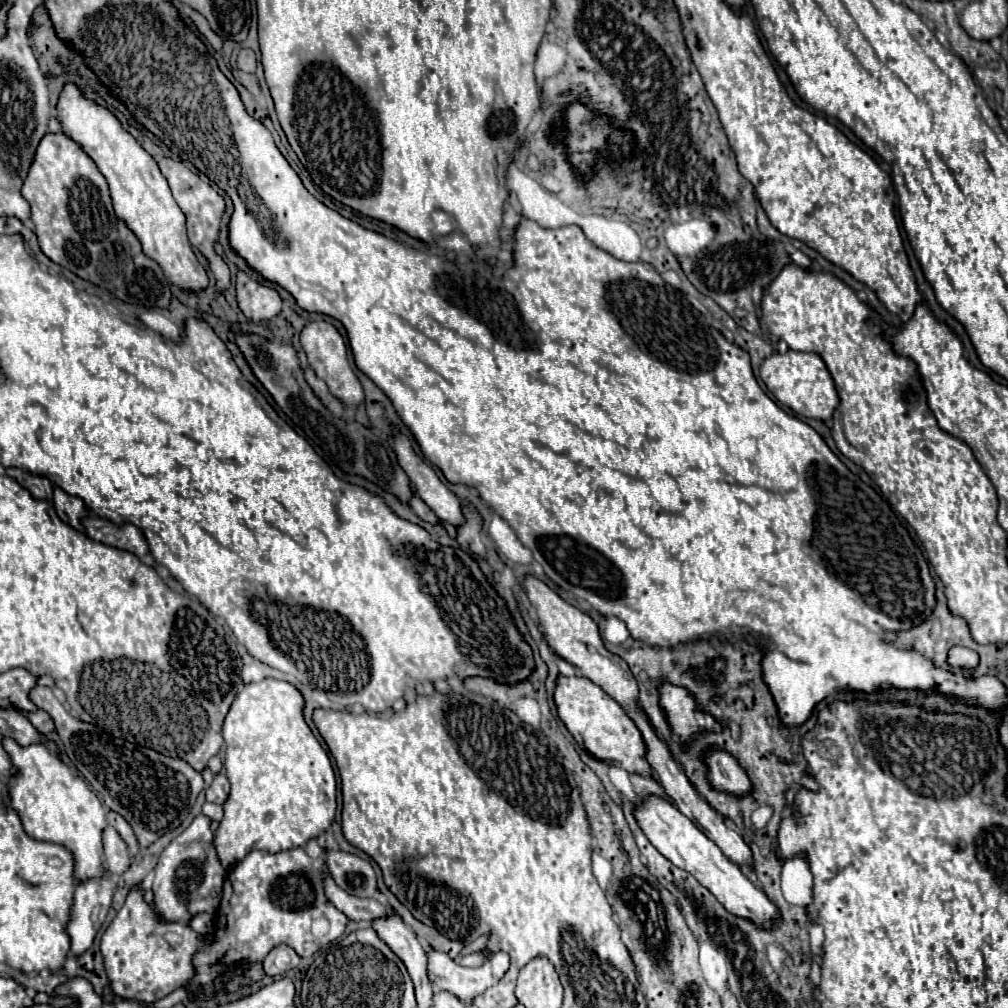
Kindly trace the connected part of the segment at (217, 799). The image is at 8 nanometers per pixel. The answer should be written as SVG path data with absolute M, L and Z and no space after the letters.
M224 773L214 775L214 783L206 789L206 801L216 803L216 805L224 805L228 795L230 795L230 783L228 783L226 775Z

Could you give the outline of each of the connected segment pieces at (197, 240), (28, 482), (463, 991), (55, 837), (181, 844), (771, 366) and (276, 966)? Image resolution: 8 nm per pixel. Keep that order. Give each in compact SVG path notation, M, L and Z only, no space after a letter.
M158 157L156 159L162 175L166 177L172 195L176 197L178 207L184 211L186 215L186 223L188 223L188 239L190 245L196 247L206 259L208 265L212 269L212 275L216 279L216 289L218 291L226 291L230 287L230 269L226 265L226 261L216 253L214 245L218 243L220 237L220 223L222 223L222 215L226 213L226 203L222 199L222 195L204 179L200 179L200 175L196 171L190 171L182 161L174 161L170 157Z
M8 467L6 473L14 479L18 479L18 483L22 483L22 487L26 487L36 499L46 499L46 501L52 501L52 483L42 477L42 475L34 475L34 473L28 473L24 469L18 469L18 467Z
M432 949L428 953L428 977L436 989L452 991L462 1001L472 1001L474 995L480 995L486 991L486 987L492 987L498 983L504 973L508 971L510 959L506 953L494 953L484 965L476 969L468 969L458 965L454 959L450 959L446 953Z
M4 737L2 745L16 769L16 775L8 779L8 799L10 807L20 815L24 831L32 839L60 843L72 851L76 859L76 879L102 875L102 829L106 827L106 811L88 783L42 743L22 747L12 737Z
M198 815L192 821L192 825L176 839L172 839L172 843L160 855L152 889L154 889L154 907L166 921L188 923L190 917L200 911L216 913L218 909L226 871L216 859L216 851L212 847L214 833L210 829L210 823L212 821L206 815Z
M798 351L772 353L770 357L764 359L760 367L760 377L782 405L790 407L794 413L808 419L822 419L822 421L830 419L832 411L840 401L832 377L826 369L826 363L816 353L798 353Z
M278 945L264 959L264 971L266 971L266 975L276 977L276 975L284 975L286 971L298 967L298 963L300 963L300 957L296 955L296 951L292 947Z

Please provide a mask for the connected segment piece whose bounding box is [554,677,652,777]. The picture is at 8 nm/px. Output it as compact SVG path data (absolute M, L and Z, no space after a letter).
M558 677L554 701L558 705L560 719L564 721L566 729L572 733L576 743L580 735L586 751L590 751L596 759L612 763L628 773L644 777L652 775L652 767L646 761L646 743L640 729L628 717L628 713L598 685L594 685L586 677Z

